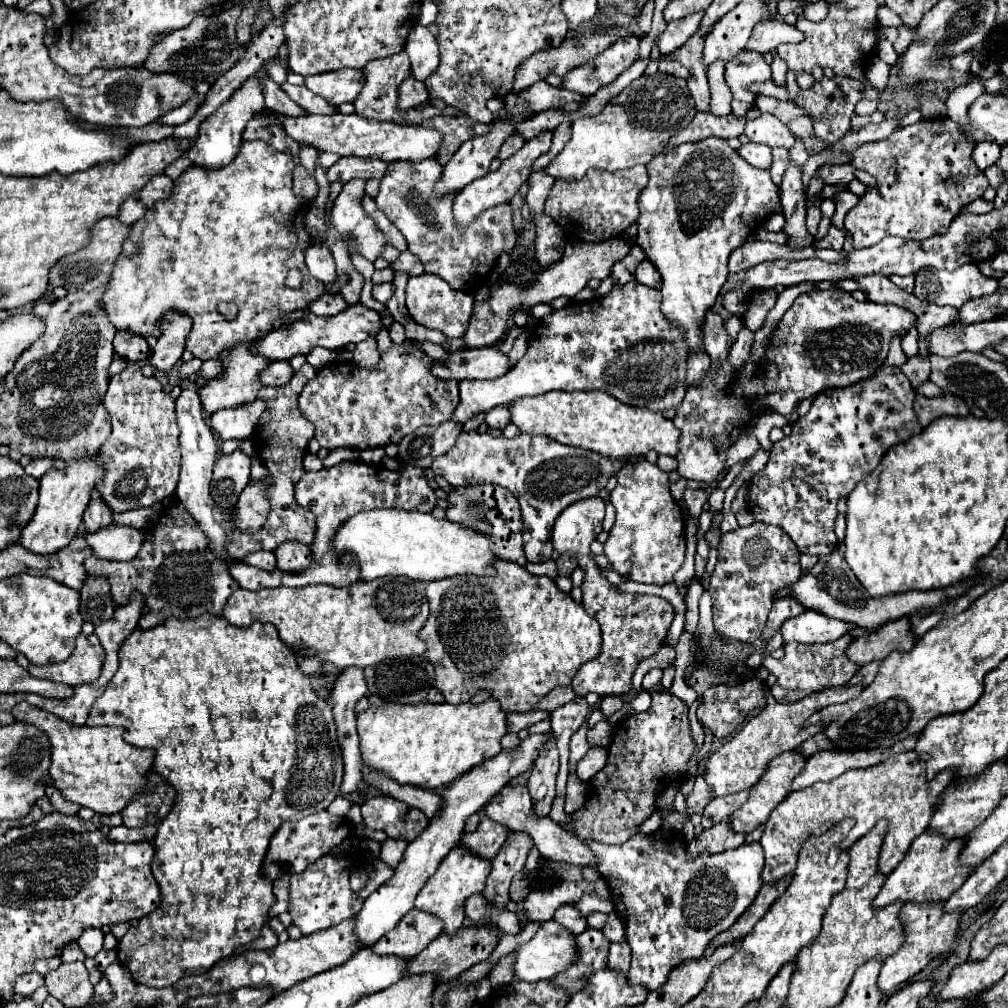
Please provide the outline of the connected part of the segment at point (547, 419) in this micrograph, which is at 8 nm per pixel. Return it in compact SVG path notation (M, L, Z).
M547 391L535 397L515 399L509 405L511 423L525 433L541 433L563 445L575 445L589 451L597 451L609 459L639 457L655 449L659 455L677 455L679 451L679 429L671 419L649 409L629 407L615 401L603 391Z

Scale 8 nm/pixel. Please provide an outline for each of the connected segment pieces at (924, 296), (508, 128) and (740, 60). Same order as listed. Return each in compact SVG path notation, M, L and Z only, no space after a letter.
M967 263L955 271L923 269L915 281L915 297L921 301L931 301L935 305L949 305L959 309L969 299L991 295L997 291L997 279L985 277L977 265Z
M495 121L493 131L465 141L451 157L451 161L443 167L443 173L435 183L435 195L443 197L447 193L457 193L471 181L485 177L499 147L513 133L515 127L509 121Z
M739 51L733 61L725 67L725 81L733 93L731 115L745 117L747 109L755 103L755 93L751 93L749 85L763 83L771 79L771 67L765 63L763 55L753 51Z

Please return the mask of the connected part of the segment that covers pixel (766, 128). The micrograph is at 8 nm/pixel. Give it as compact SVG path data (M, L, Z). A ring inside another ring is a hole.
M763 113L757 119L747 119L745 135L749 141L765 143L769 147L791 147L795 137L793 133L771 113Z

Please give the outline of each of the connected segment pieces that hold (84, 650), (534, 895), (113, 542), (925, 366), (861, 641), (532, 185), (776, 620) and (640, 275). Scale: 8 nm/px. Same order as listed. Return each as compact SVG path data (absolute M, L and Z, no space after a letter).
M77 635L77 647L69 659L63 663L49 663L43 667L29 665L29 673L39 679L49 679L65 685L81 685L91 683L99 677L101 665L105 659L105 651L97 639L97 635Z
M603 879L597 881L595 885L581 881L581 883L561 883L551 889L533 889L523 901L527 921L549 921L549 919L553 919L553 913L561 905L579 901L583 893L595 893L595 895L607 897L607 899L611 895L607 889L607 883Z
M109 525L95 533L85 533L91 553L99 559L131 561L143 543L143 531L135 527Z
M911 357L903 367L901 371L905 373L905 377L911 381L913 389L917 389L917 381L923 383L929 379L929 361L927 359L921 359L921 357Z
M907 617L899 621L889 621L881 629L853 639L845 655L855 665L867 665L871 661L883 661L893 651L911 651L915 637L911 635Z
M537 171L529 177L529 193L525 197L525 201L529 203L529 209L531 209L531 217L535 217L539 211L543 211L543 205L545 205L545 199L547 199L547 193L551 189L551 185L555 183L553 177Z
M789 597L777 599L773 603L773 609L769 611L769 619L767 619L767 623L765 623L763 631L761 631L763 641L769 641L789 617L795 617L795 615L799 615L803 611L805 611L803 605L799 605L799 601L795 601L795 599L789 599Z
M643 259L643 261L639 263L635 277L637 277L637 281L639 281L641 285L647 285L647 287L659 287L659 285L661 285L661 275L659 275L659 271L657 271L657 269L651 265L651 261L647 261L647 259Z

